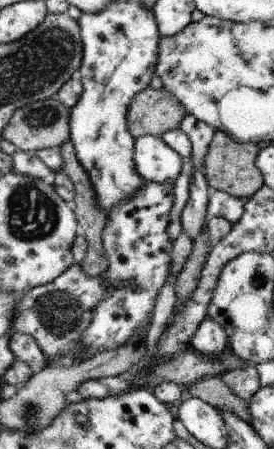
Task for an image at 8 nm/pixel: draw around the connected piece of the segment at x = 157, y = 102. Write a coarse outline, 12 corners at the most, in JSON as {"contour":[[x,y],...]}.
{"contour":[[147,87],[130,104],[135,139],[180,128],[174,93]]}

